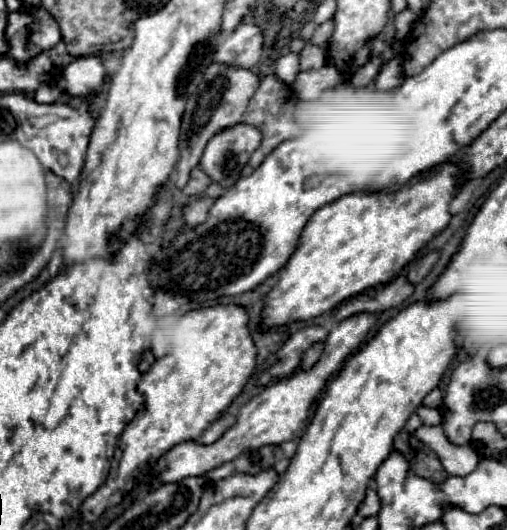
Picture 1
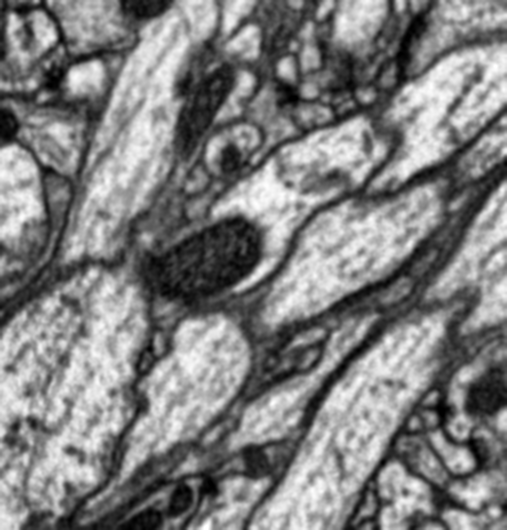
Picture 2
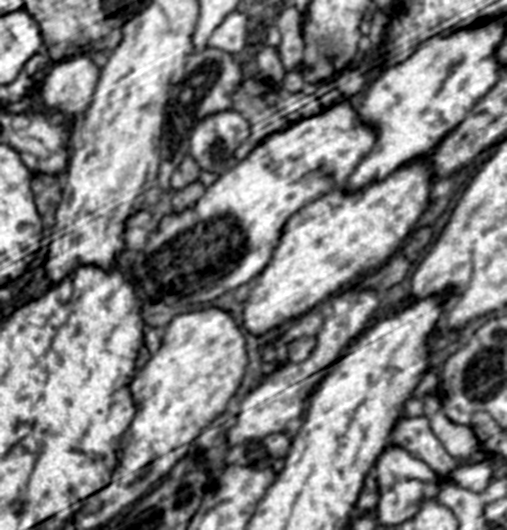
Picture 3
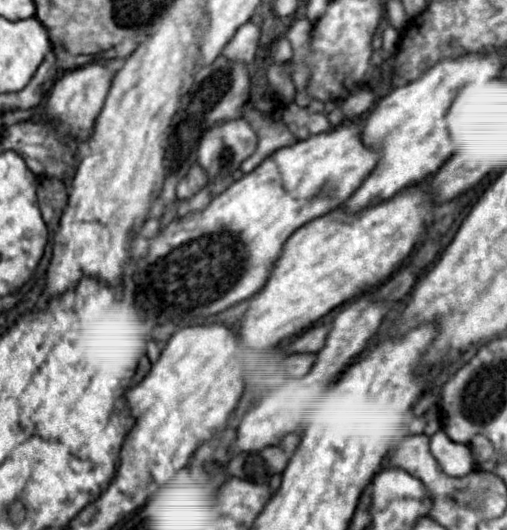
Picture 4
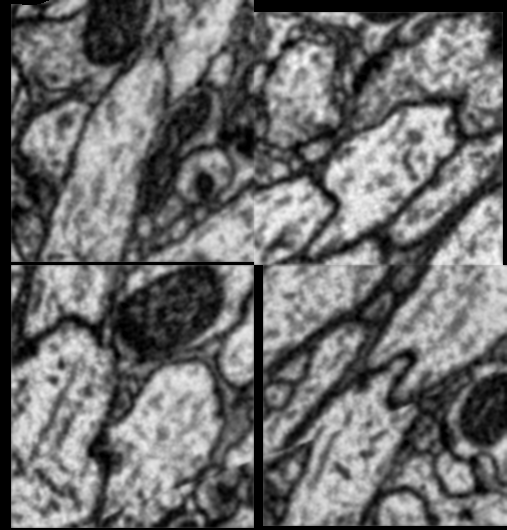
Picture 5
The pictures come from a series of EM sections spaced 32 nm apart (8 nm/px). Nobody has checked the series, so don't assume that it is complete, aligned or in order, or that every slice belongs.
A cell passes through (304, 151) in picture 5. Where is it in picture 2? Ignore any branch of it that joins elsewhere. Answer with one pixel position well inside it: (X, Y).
(365, 94)

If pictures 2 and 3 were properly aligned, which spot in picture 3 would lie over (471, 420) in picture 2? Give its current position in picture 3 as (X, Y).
(470, 402)

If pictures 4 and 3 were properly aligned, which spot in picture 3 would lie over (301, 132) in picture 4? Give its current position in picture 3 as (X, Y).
(293, 117)

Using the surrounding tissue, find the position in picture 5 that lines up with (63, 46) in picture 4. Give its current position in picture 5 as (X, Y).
(37, 82)

